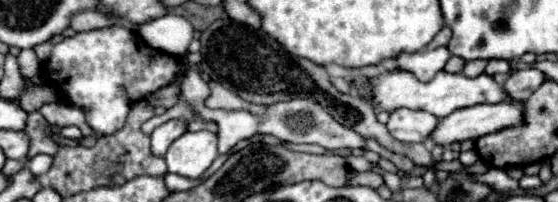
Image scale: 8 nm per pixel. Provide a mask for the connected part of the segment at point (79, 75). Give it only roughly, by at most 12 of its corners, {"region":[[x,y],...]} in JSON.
{"region":[[108,26],[56,44],[46,78],[112,134],[176,58]]}

